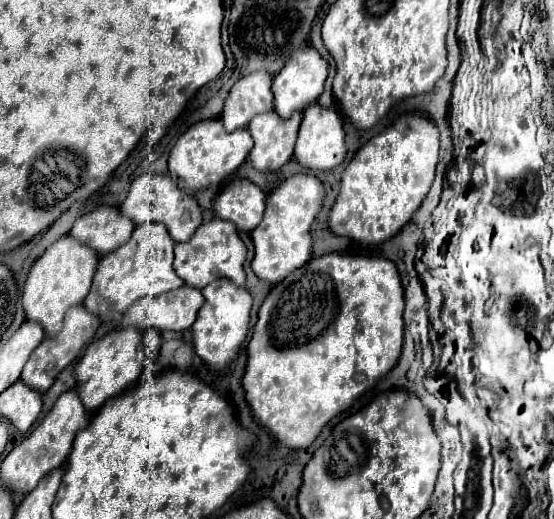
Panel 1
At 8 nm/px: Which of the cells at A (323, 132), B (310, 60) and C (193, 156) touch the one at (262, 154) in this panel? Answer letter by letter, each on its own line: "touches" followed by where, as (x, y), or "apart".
A: touches (296, 136)
B: touches (286, 118)
C: touches (252, 142)

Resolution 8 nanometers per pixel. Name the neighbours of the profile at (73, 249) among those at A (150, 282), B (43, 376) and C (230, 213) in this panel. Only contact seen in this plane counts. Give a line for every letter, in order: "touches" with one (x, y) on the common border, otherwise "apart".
A: touches (92, 280)
B: touches (62, 320)
C: apart

